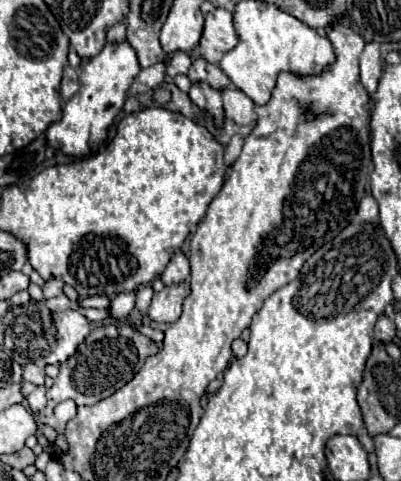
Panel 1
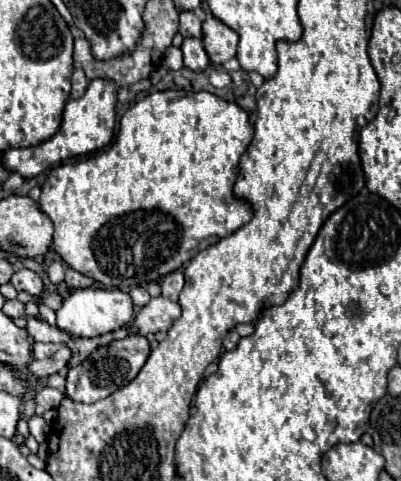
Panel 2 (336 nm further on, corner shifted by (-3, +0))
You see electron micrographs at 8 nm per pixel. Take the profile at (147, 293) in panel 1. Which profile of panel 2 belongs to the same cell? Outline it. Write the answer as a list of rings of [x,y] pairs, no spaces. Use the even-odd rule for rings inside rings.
[[[135,286],[135,288],[131,288],[131,298],[133,298],[133,304],[135,306],[145,306],[147,302],[149,302],[149,292],[143,288],[143,286]]]

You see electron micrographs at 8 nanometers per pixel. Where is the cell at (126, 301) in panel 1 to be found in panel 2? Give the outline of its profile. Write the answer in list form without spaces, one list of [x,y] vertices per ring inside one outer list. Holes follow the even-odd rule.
[[[85,288],[85,290],[75,290],[57,310],[57,328],[67,330],[81,338],[93,338],[93,336],[101,336],[123,328],[133,320],[133,314],[135,310],[133,310],[131,296],[121,292],[119,288],[113,288],[113,290]]]

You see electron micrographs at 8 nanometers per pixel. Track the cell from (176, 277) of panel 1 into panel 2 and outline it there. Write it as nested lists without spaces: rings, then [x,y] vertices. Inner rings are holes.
[[[175,270],[175,272],[167,274],[165,278],[161,278],[159,282],[161,282],[161,288],[163,288],[163,296],[169,298],[169,300],[177,300],[177,296],[183,290],[183,272]]]

